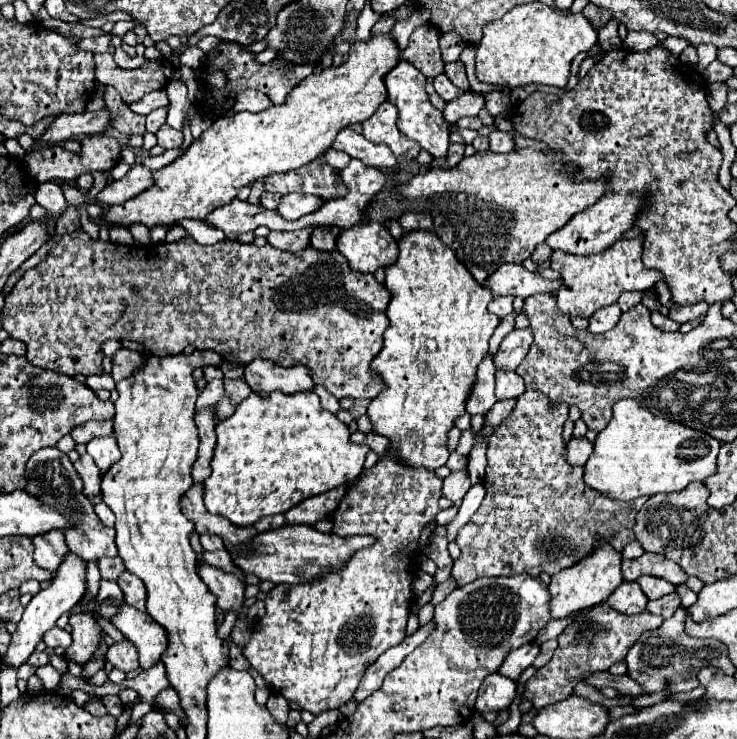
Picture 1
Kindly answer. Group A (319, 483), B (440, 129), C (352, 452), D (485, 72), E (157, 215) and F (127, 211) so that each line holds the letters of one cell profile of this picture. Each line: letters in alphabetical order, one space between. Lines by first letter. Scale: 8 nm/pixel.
A C
B
D
E F

